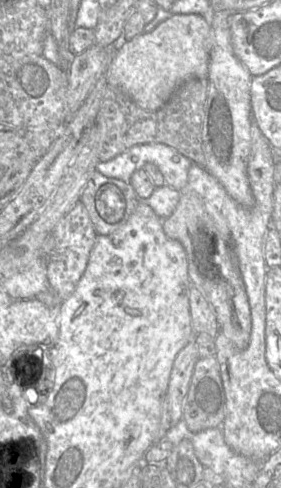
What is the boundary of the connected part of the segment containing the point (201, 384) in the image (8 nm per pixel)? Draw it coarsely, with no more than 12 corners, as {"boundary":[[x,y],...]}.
{"boundary":[[215,356],[199,358],[183,403],[188,429],[221,428],[226,398]]}

